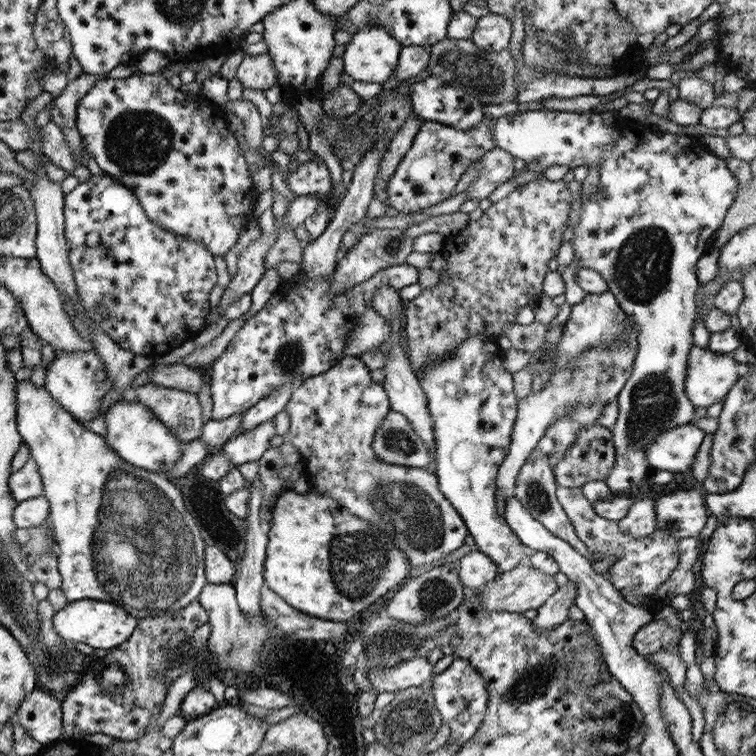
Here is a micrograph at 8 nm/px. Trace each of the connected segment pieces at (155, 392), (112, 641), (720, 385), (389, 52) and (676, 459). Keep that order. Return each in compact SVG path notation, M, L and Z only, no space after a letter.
M151 382L135 388L135 394L135 402L149 409L179 442L197 439L201 434L201 409L194 394Z
M84 599L68 602L52 617L52 630L62 640L83 643L92 649L111 650L123 645L136 630L138 620L113 603Z
M693 345L689 349L686 362L684 393L694 408L707 409L714 402L725 400L727 392L740 376L741 367L730 354L716 353L706 346L701 348Z
M365 26L351 34L351 38L343 50L343 72L357 82L374 82L382 85L394 76L393 70L397 66L399 52L402 49L400 41L379 27Z
M689 422L662 430L645 447L645 460L652 470L685 472L692 468L699 444L705 433Z

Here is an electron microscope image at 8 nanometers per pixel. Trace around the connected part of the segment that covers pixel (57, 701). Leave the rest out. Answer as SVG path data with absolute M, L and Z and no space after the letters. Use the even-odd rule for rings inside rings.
M37 687L19 703L12 719L17 720L17 724L34 742L46 745L61 738L63 731L61 716L61 697L51 695Z

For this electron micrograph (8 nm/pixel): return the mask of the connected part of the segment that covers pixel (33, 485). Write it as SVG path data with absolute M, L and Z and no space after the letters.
M28 458L21 468L10 474L7 478L7 487L9 487L11 497L17 502L35 498L42 494L41 477L32 458Z

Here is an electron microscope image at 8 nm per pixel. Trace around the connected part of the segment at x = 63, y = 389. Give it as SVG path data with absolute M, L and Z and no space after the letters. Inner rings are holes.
M59 351L55 352L53 359L44 365L45 378L44 388L57 402L63 410L66 410L70 415L80 422L85 424L97 415L97 407L103 396L111 389L111 384L108 384L107 371L103 361L97 358L97 353L92 351Z

